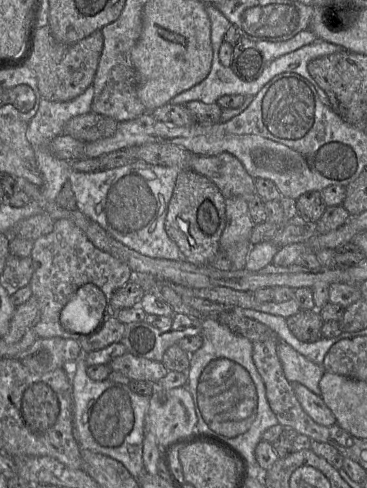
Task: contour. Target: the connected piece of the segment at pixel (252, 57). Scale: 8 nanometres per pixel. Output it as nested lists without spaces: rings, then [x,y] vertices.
[[[241,37],[233,46],[230,68],[240,79],[255,80],[261,75],[265,66],[265,58],[253,40]]]

